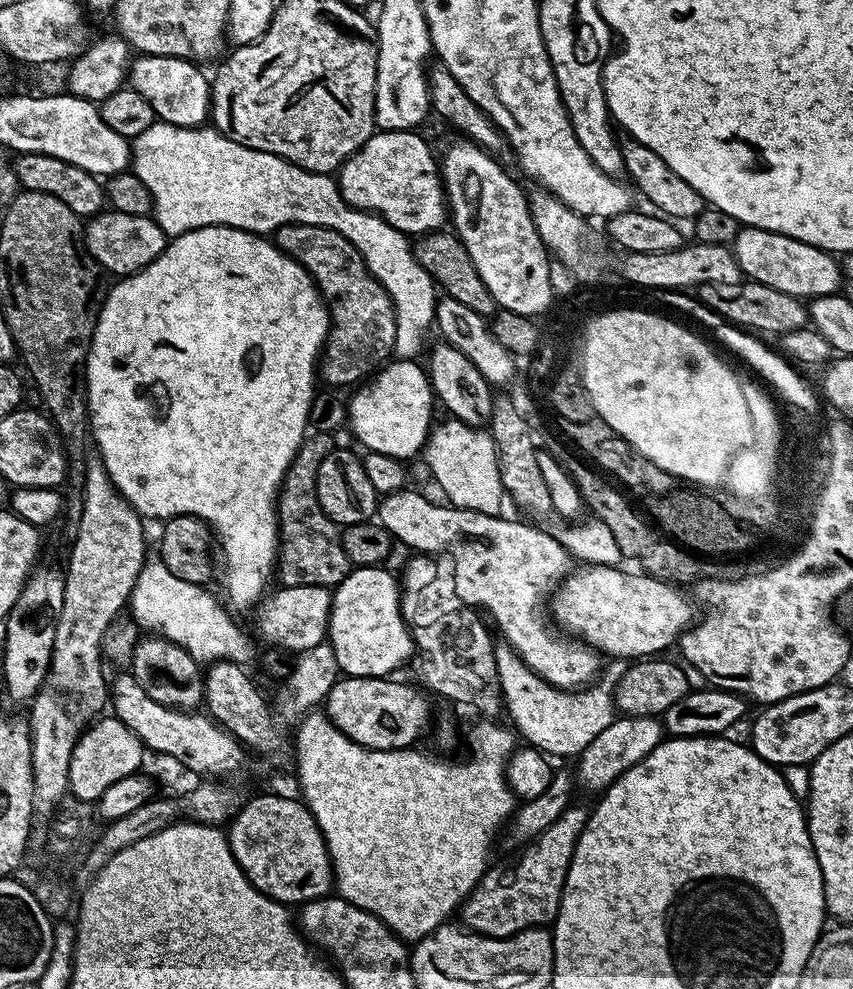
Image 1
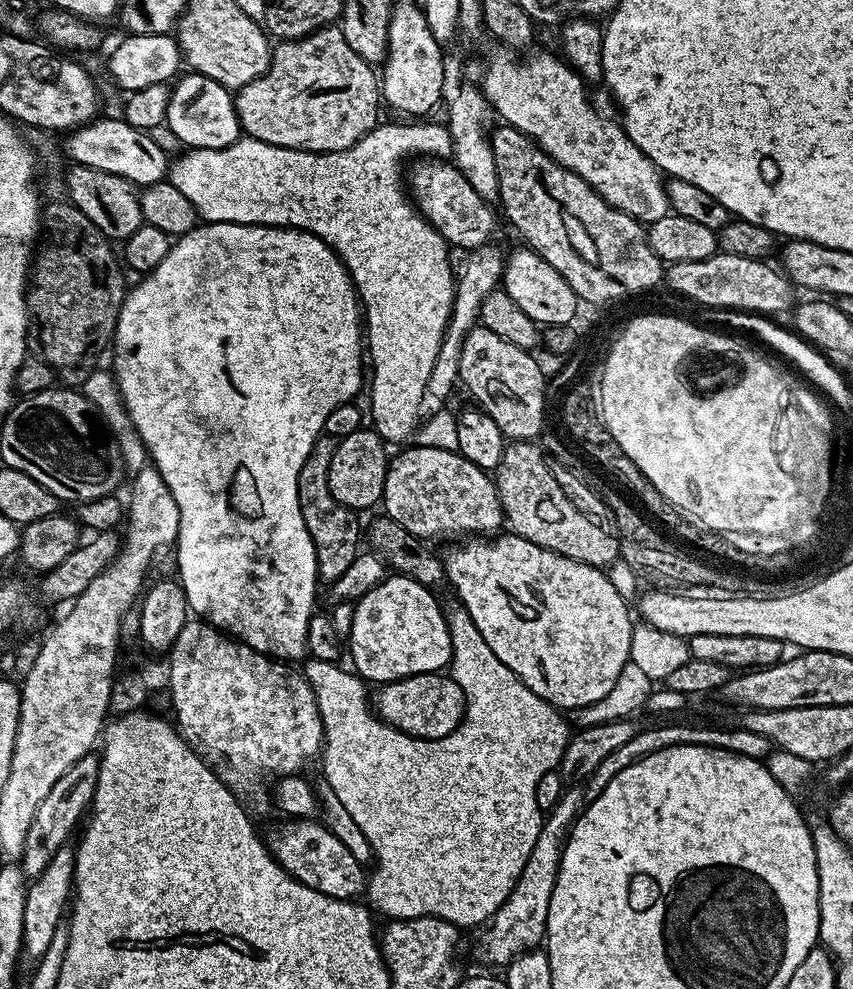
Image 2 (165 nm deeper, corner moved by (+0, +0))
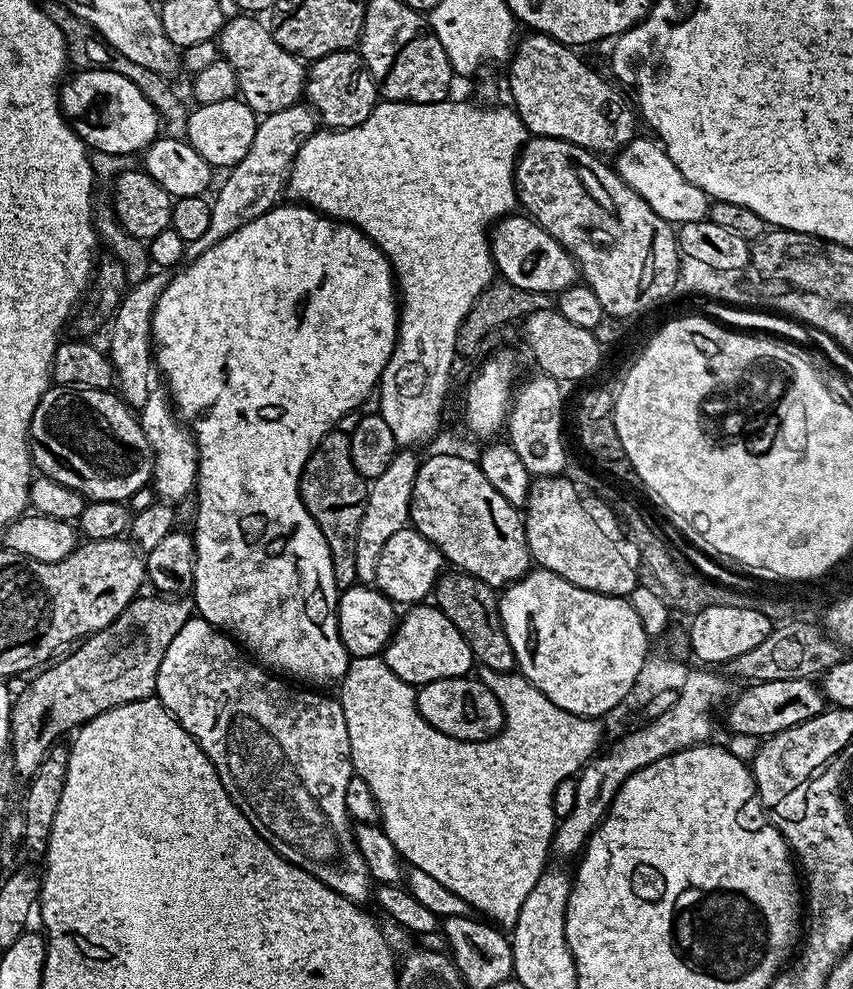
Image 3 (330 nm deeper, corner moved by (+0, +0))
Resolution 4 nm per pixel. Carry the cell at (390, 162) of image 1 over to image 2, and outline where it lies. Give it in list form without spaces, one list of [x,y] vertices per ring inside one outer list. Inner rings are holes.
[[[444,158],[417,160],[420,161],[412,168],[410,196],[419,208],[420,215],[444,235],[453,249],[471,250],[485,247],[491,241],[488,239],[496,232],[497,209],[489,201],[483,200],[478,190],[470,186],[470,182],[466,182],[466,178],[456,169],[455,163]]]

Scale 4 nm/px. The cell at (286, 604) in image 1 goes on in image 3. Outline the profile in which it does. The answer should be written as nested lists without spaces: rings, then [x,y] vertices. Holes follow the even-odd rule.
[[[409,526],[398,530],[398,534],[390,534],[386,546],[382,546],[374,587],[397,606],[419,604],[433,595],[436,582],[445,568],[446,561],[441,552],[421,532]]]

